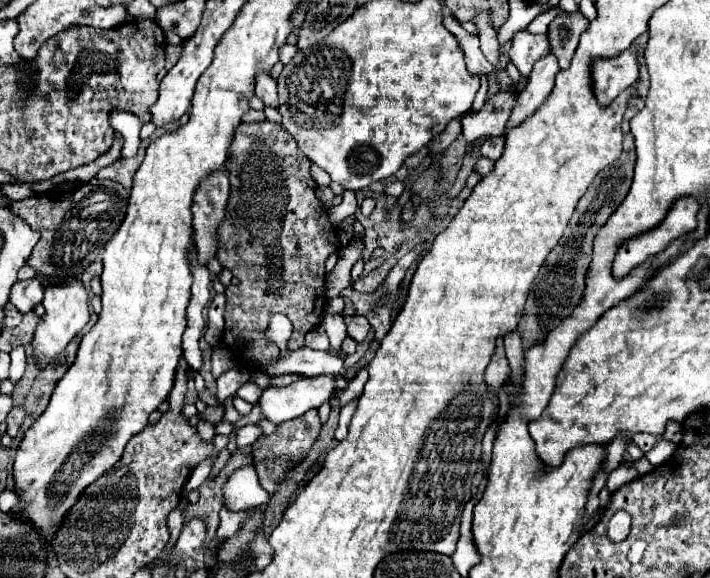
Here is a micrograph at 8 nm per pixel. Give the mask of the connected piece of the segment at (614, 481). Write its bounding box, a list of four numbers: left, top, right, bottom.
[607,466,639,492]

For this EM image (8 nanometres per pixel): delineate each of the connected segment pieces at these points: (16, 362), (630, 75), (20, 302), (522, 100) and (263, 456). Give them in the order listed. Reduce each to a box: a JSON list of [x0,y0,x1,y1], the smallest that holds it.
[[9,346,25,384],[591,46,639,108],[11,278,43,314],[509,50,561,128],[251,410,321,494]]

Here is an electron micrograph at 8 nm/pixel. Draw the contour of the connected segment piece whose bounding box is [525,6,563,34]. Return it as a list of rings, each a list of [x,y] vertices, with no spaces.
[[[559,6],[553,7],[537,16],[525,30],[531,34],[546,34],[550,22],[561,13],[563,13],[563,10]]]

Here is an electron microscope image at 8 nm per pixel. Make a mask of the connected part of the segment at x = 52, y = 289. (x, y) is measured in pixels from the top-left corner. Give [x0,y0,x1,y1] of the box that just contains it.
[31,278,89,370]

